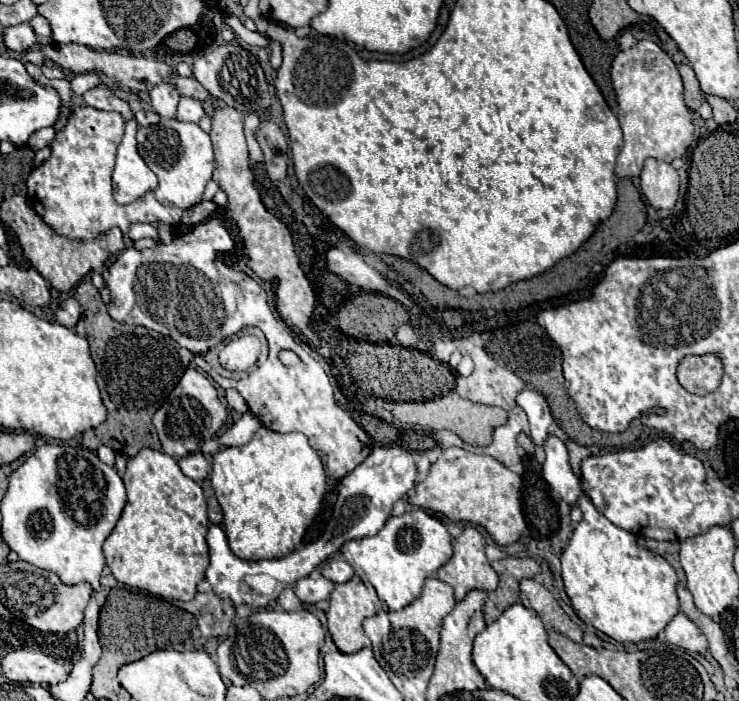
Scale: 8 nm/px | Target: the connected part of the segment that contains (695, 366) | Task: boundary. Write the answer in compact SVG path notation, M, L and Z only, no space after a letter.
M715 355L685 357L677 369L679 383L689 393L695 393L695 395L705 395L715 391L719 387L721 375L723 375L723 367Z

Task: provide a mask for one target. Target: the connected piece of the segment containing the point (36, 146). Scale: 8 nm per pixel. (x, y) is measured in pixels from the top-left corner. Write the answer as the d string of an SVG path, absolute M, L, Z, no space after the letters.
M47 127L47 129L35 131L35 133L29 137L27 145L29 145L33 151L39 151L39 149L47 147L53 139L55 139L55 129L53 129L53 127Z

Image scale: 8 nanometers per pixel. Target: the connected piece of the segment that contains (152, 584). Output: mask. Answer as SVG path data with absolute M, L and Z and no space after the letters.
M141 449L129 459L123 483L127 489L127 505L103 545L107 567L123 585L163 599L191 601L209 565L209 549L205 543L209 517L201 487L181 473L173 457L153 449Z

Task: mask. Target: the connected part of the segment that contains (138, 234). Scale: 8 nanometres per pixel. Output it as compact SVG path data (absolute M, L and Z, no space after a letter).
M133 223L133 225L129 227L127 237L129 237L131 241L137 241L137 239L141 238L157 237L157 227L153 227L151 223Z

